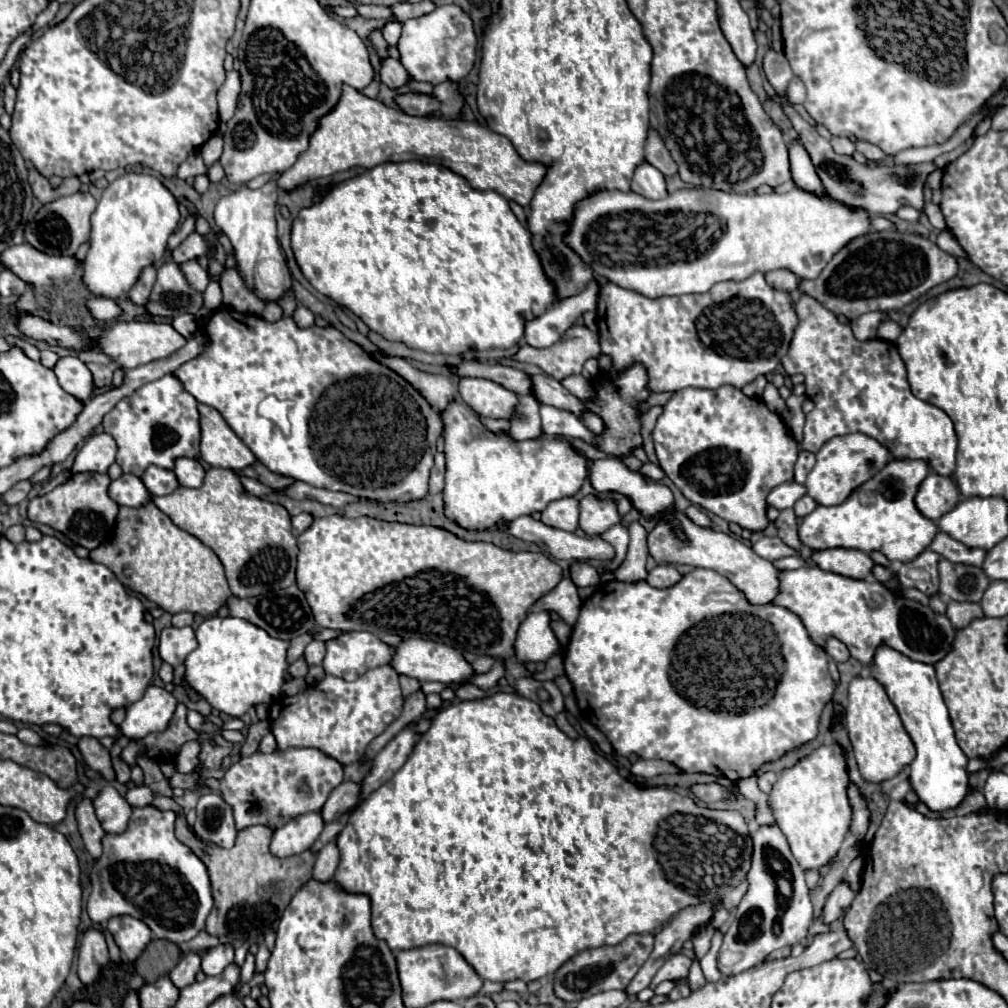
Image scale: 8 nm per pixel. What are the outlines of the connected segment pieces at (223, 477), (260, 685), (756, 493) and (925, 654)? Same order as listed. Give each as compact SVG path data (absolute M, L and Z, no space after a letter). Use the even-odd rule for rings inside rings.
M209 469L205 483L199 489L179 487L177 491L153 497L153 503L183 531L197 537L201 543L211 547L225 567L229 589L235 597L257 597L267 591L277 591L291 587L295 583L295 565L297 565L297 539L291 533L291 516L283 505L263 501L255 495L249 495L231 469Z
M237 617L205 619L195 633L199 647L185 661L185 679L211 707L231 717L241 717L257 703L271 705L279 699L287 671L287 641L273 639L261 627Z
M723 385L715 391L691 387L675 391L663 405L663 413L657 417L653 443L661 469L693 505L749 531L763 531L769 525L765 515L765 491L793 479L793 467L799 453L783 419L769 411L761 401L743 395L741 389L733 385Z
M819 567L779 571L779 593L771 603L799 615L817 645L825 643L827 637L837 637L847 645L851 657L863 665L871 663L879 643L887 643L911 659L935 665L945 657L955 635L955 627L945 615L937 615L913 599L895 599L893 593L875 579L851 579L821 571Z

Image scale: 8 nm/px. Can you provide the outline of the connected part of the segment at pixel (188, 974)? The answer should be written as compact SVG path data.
M189 953L185 957L181 957L181 961L171 969L169 979L179 987L187 987L191 983L195 983L195 975L201 969L201 955L199 953Z

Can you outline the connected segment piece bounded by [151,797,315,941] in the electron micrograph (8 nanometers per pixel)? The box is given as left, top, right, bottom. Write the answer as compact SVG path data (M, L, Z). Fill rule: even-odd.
M155 797L151 805L155 805L157 809L171 809L177 813L175 837L181 843L185 843L209 869L215 907L207 919L207 933L215 937L249 941L261 937L267 931L275 931L281 919L281 911L285 911L297 887L301 887L301 883L305 883L305 879L309 879L313 873L313 865L315 865L313 853L305 851L301 855L293 855L287 859L273 857L269 851L273 829L265 825L253 825L239 831L235 847L223 849L217 847L215 843L205 843L197 839L197 835L193 835L191 827L187 825L181 807L173 803L173 799Z

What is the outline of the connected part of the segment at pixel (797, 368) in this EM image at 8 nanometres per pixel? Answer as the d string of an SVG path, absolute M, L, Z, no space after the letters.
M799 299L795 311L799 323L781 363L787 375L805 375L805 395L815 403L815 409L805 415L801 447L817 453L835 435L863 433L879 441L895 459L925 459L931 471L953 475L957 451L953 421L945 411L911 393L905 363L895 343L855 339L851 327L839 323L815 299Z

